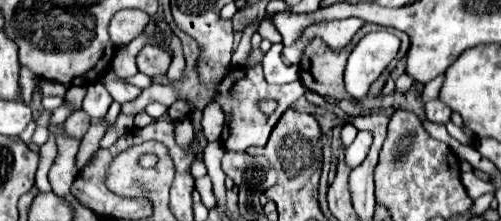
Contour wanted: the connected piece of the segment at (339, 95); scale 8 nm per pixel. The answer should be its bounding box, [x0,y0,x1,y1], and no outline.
[299,24,379,100]

